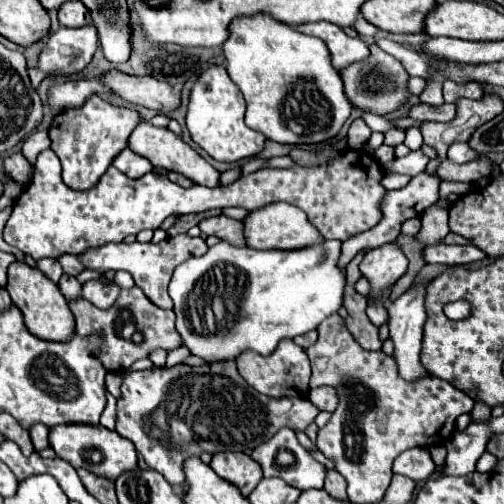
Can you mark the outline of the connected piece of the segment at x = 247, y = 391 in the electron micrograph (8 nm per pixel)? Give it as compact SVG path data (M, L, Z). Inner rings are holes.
M216 362L216 364L202 364L202 366L184 366L176 364L170 368L148 368L140 372L130 372L122 380L122 398L118 400L118 422L116 432L128 438L138 454L146 460L152 470L164 474L164 478L178 488L184 482L182 462L192 456L200 456L202 452L218 454L218 452L244 452L250 454L256 446L268 442L274 432L280 428L290 428L294 432L304 430L308 424L314 422L318 410L312 406L308 398L268 398L258 394L252 386L240 378L236 370L236 362Z

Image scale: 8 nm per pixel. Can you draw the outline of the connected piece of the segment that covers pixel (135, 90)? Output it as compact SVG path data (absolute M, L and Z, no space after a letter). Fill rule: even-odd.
M112 70L102 78L102 82L122 100L146 106L150 110L160 110L162 114L168 114L180 106L180 90L174 92L168 82L160 82L150 76L130 76Z

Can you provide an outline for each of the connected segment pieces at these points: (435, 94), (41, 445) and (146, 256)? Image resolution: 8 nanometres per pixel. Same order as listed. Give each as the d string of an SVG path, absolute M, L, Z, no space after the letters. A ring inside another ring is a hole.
M430 80L428 86L426 86L426 90L422 92L420 100L426 102L426 104L430 104L430 106L440 106L440 104L444 104L444 100L442 100L442 84Z
M40 422L36 426L30 426L30 438L32 438L32 444L34 444L36 452L40 452L40 450L50 446L48 444L48 428L42 426Z
M178 234L174 238L166 238L158 244L146 242L120 242L120 244L106 244L102 248L90 250L86 254L80 256L80 260L86 264L86 268L90 270L98 270L98 272L108 272L108 270L126 270L134 276L134 282L142 288L142 292L146 294L146 298L150 298L150 302L154 302L158 308L170 310L172 308L172 300L168 296L168 284L172 278L172 272L178 264L182 264L184 260L192 258L192 256L202 256L208 250L206 242L202 238L192 238L188 234Z

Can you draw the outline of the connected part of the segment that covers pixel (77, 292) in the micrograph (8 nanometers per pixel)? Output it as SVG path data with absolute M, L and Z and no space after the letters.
M62 274L60 282L58 282L58 288L60 288L60 292L62 292L62 296L66 300L78 300L82 296L82 290L80 290L82 284L76 278L72 278L72 276Z

